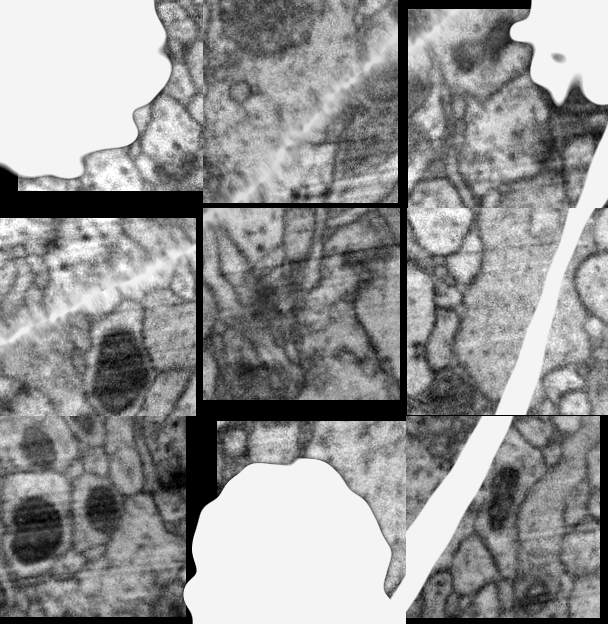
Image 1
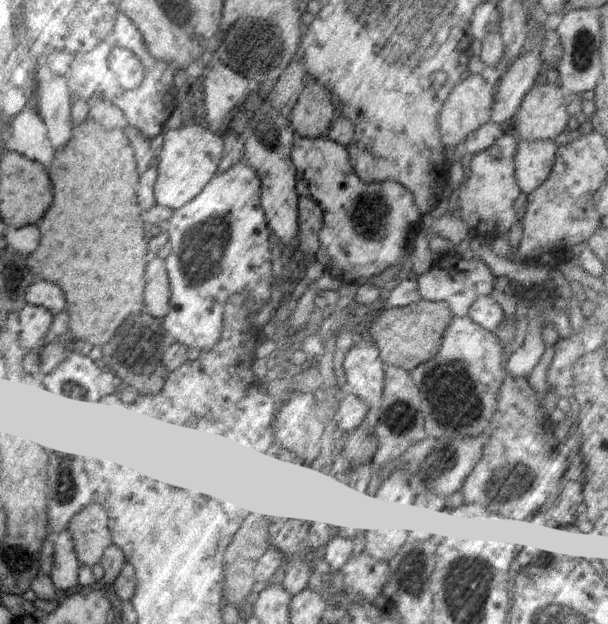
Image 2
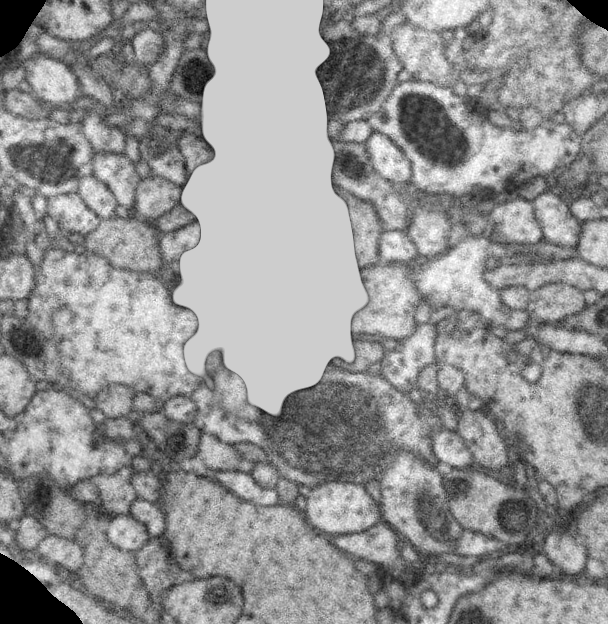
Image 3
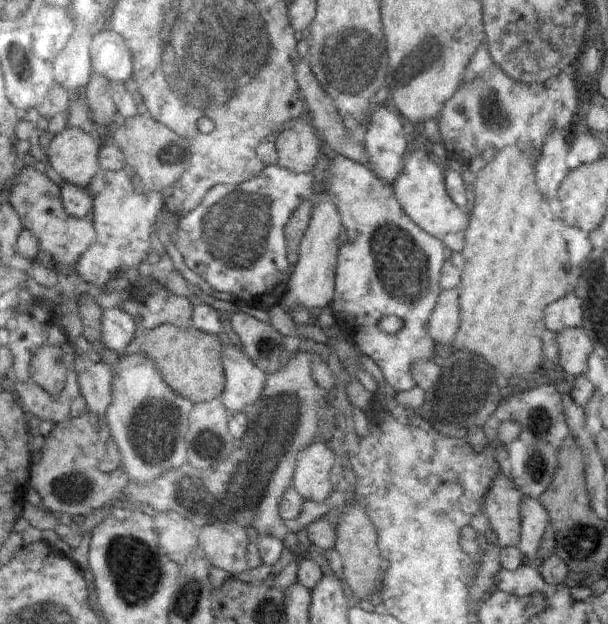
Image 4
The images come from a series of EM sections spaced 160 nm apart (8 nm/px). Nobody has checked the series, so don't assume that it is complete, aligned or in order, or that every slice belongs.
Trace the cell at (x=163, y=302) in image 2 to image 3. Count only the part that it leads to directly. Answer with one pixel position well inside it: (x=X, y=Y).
(x=218, y=454)

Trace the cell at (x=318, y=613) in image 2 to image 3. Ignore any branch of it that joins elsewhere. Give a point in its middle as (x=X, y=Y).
(x=117, y=171)

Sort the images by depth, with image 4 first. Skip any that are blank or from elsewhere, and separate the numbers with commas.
4, 2, 1, 3

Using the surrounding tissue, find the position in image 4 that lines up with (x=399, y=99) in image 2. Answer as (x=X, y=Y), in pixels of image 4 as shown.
(x=214, y=125)

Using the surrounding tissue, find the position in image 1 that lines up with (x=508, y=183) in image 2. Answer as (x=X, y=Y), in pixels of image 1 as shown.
(x=154, y=136)

